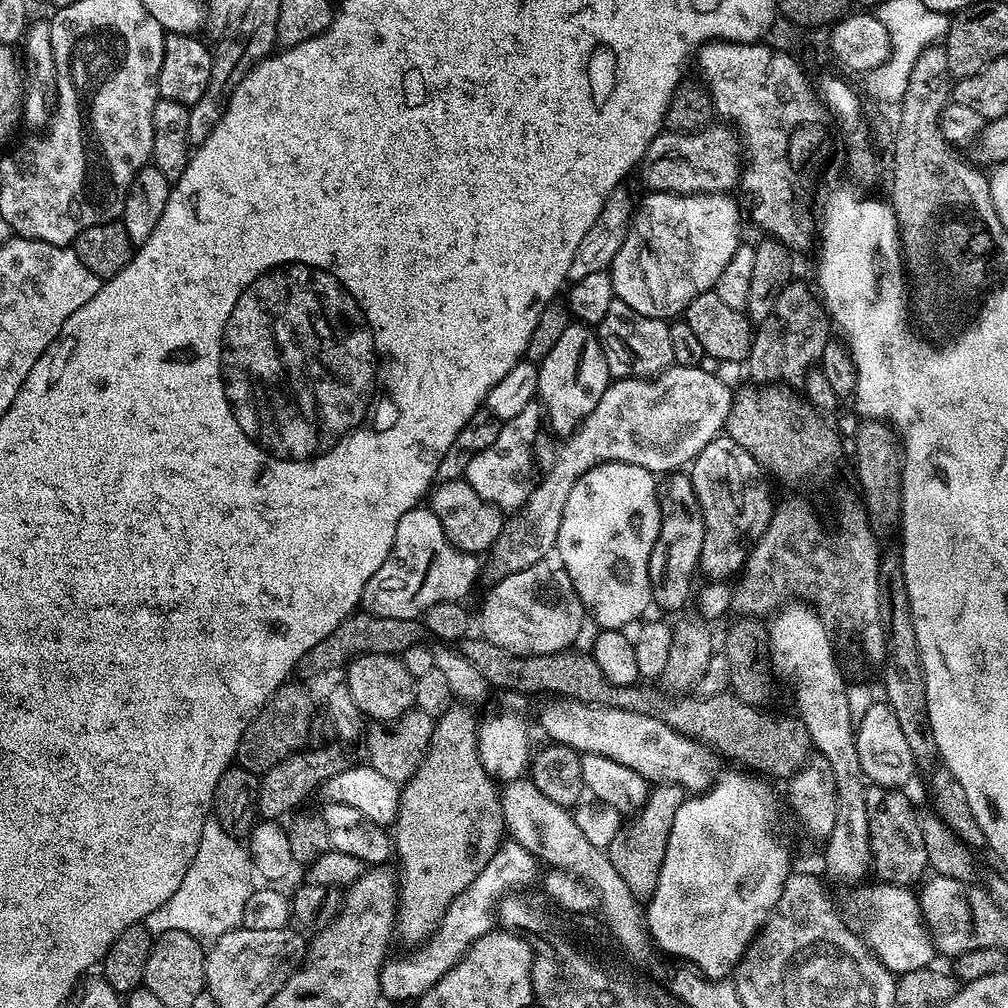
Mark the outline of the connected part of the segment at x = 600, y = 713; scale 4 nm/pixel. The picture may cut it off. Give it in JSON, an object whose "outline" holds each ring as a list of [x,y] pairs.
{"outline":[[[548,698],[540,708],[540,728],[553,744],[565,744],[578,753],[602,754],[614,758],[622,766],[630,766],[642,778],[657,784],[676,784],[692,794],[709,787],[709,749],[689,736],[674,731],[659,716],[646,712],[631,712],[617,708],[603,708],[597,704],[584,704],[581,700]]]}

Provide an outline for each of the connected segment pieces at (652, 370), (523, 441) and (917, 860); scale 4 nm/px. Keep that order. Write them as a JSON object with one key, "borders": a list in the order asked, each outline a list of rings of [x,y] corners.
{"borders":[[[[612,299],[610,310],[606,310],[606,318],[602,318],[598,326],[598,335],[606,354],[609,377],[642,380],[659,376],[667,368],[673,367],[674,350],[670,347],[668,324],[658,318],[638,314],[638,310],[630,310],[626,302]]],[[[530,403],[526,410],[521,410],[515,418],[500,424],[500,433],[498,438],[494,438],[494,446],[486,446],[482,454],[474,454],[474,458],[470,458],[470,466],[466,466],[463,479],[467,480],[470,486],[474,486],[480,498],[497,504],[502,510],[521,508],[534,487],[532,443],[541,428],[542,409],[539,403]]],[[[868,786],[864,793],[870,868],[873,873],[876,871],[875,879],[885,884],[915,885],[915,880],[923,872],[927,873],[929,867],[926,846],[922,846],[922,836],[918,834],[918,812],[912,809],[908,792],[899,788]]]]}

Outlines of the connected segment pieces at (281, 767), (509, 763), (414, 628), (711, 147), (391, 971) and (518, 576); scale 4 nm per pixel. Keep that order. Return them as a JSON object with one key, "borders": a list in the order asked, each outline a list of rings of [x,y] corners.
{"borders":[[[[333,742],[323,746],[308,746],[299,752],[282,758],[268,772],[260,776],[260,793],[256,799],[256,807],[259,815],[265,820],[279,821],[280,816],[287,812],[295,813],[300,803],[319,789],[328,779],[340,774],[342,771],[354,764],[353,758],[348,757],[345,745],[340,742]]],[[[501,691],[494,702],[486,708],[485,716],[481,717],[477,732],[479,734],[478,752],[483,769],[488,776],[502,784],[512,783],[523,779],[530,766],[532,749],[530,750],[530,728],[526,712],[528,710],[529,697],[521,692]]],[[[357,610],[351,612],[331,634],[326,634],[322,642],[317,642],[313,648],[306,650],[302,658],[298,658],[294,672],[301,681],[309,682],[323,672],[332,672],[335,668],[343,669],[353,656],[362,652],[382,652],[403,654],[406,649],[421,643],[422,624],[420,620],[403,620],[402,618],[382,618],[373,612]]],[[[709,126],[702,132],[682,134],[661,131],[646,146],[644,157],[638,165],[640,180],[648,192],[672,192],[676,196],[705,196],[731,193],[740,180],[738,142],[727,127]]],[[[515,842],[501,843],[499,850],[486,862],[482,874],[450,902],[450,910],[446,912],[446,918],[442,920],[438,930],[423,944],[413,956],[405,960],[392,959],[385,963],[380,970],[380,995],[387,1000],[412,1000],[419,1001],[438,981],[440,981],[451,968],[472,948],[472,944],[478,942],[486,933],[493,931],[498,920],[498,909],[505,898],[519,893],[519,888],[528,888],[532,883],[537,883],[536,866],[538,860]]],[[[549,558],[542,562],[534,562],[534,566],[526,566],[526,570],[518,570],[501,575],[501,580],[488,592],[484,606],[480,610],[480,628],[483,639],[494,646],[512,652],[516,656],[537,656],[551,652],[563,652],[571,649],[572,644],[580,636],[580,627],[586,621],[586,609],[578,598],[574,586],[570,582],[570,574],[562,566],[558,558]]]]}

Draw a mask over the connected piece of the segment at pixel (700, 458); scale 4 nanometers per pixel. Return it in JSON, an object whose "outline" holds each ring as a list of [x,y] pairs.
{"outline":[[[721,434],[711,440],[692,461],[690,475],[704,518],[704,537],[702,538],[699,569],[703,575],[705,572],[705,577],[713,581],[727,581],[736,571],[739,573],[747,565],[748,553],[756,545],[758,538],[762,538],[772,517],[774,503],[772,504],[772,496],[768,493],[768,484],[764,481],[765,469],[761,468],[760,463],[746,450],[742,450],[738,442],[734,442],[726,434]]]}

